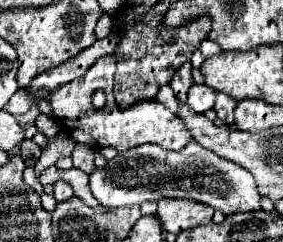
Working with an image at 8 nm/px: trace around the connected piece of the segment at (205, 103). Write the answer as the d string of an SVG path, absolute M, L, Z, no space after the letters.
M193 85L189 89L189 99L187 99L189 107L195 111L195 113L205 113L209 109L213 109L215 105L215 91L207 85Z

